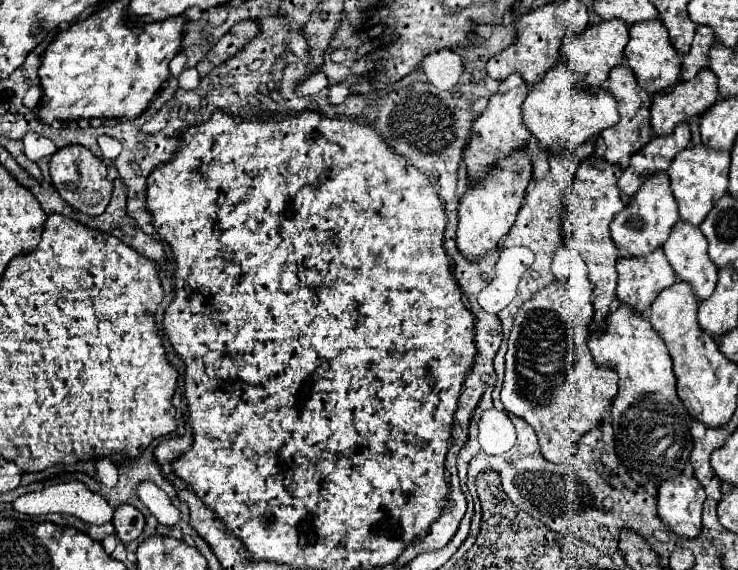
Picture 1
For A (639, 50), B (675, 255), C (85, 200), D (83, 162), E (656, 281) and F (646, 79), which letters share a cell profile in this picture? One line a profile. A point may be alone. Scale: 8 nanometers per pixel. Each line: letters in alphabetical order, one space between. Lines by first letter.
A F
B
C D
E

